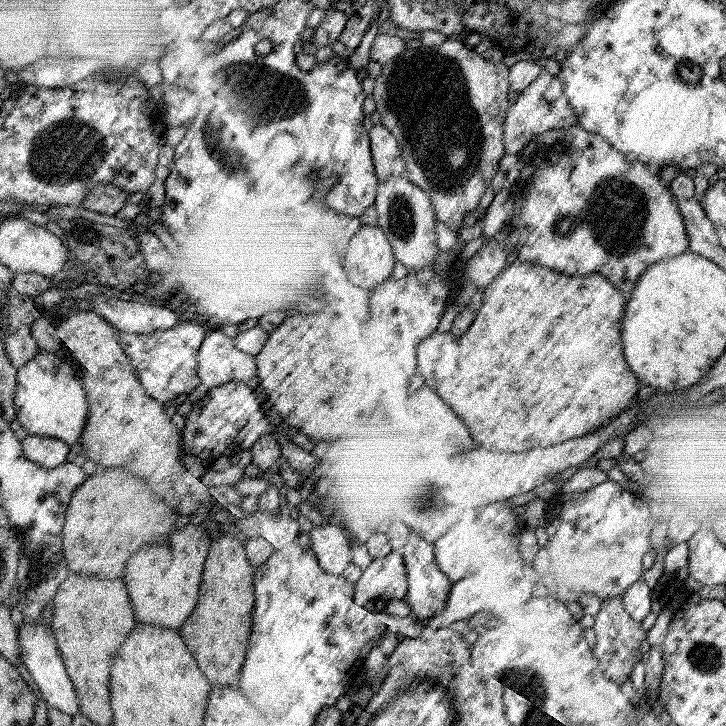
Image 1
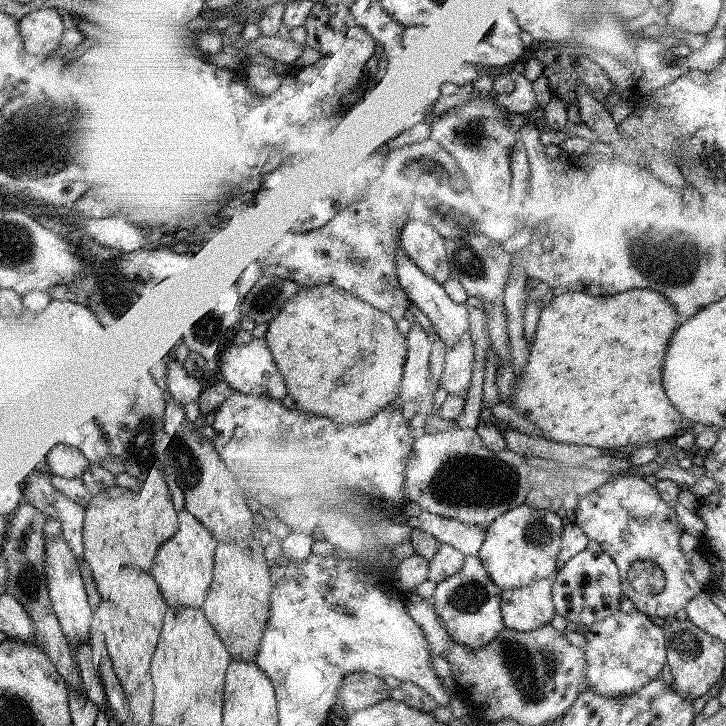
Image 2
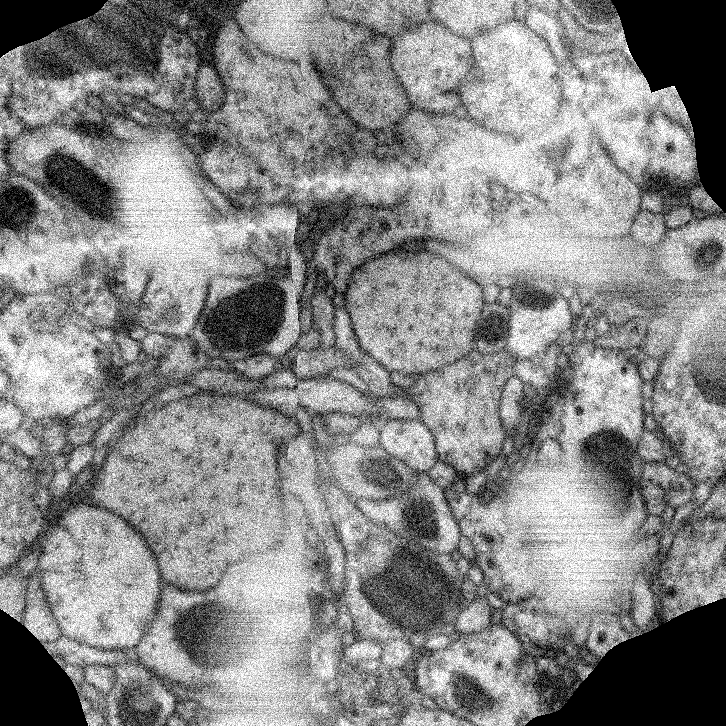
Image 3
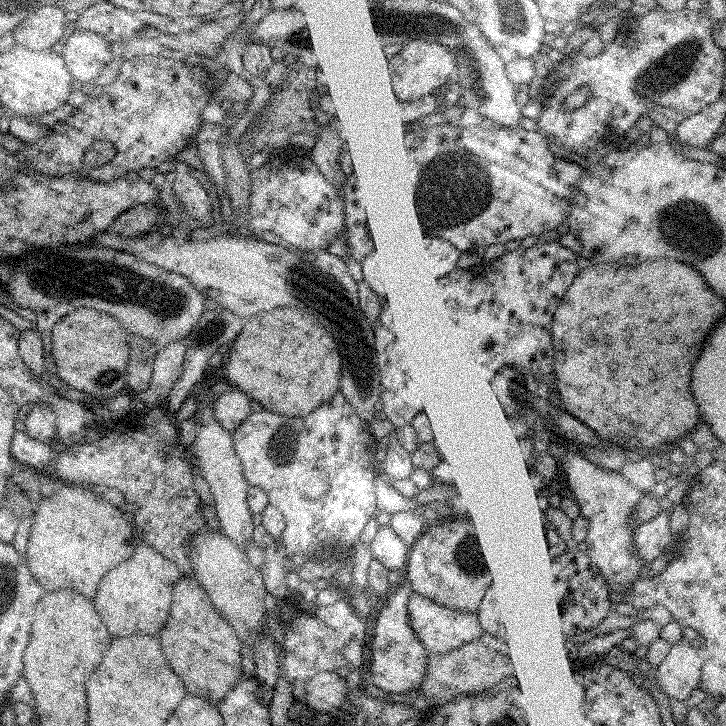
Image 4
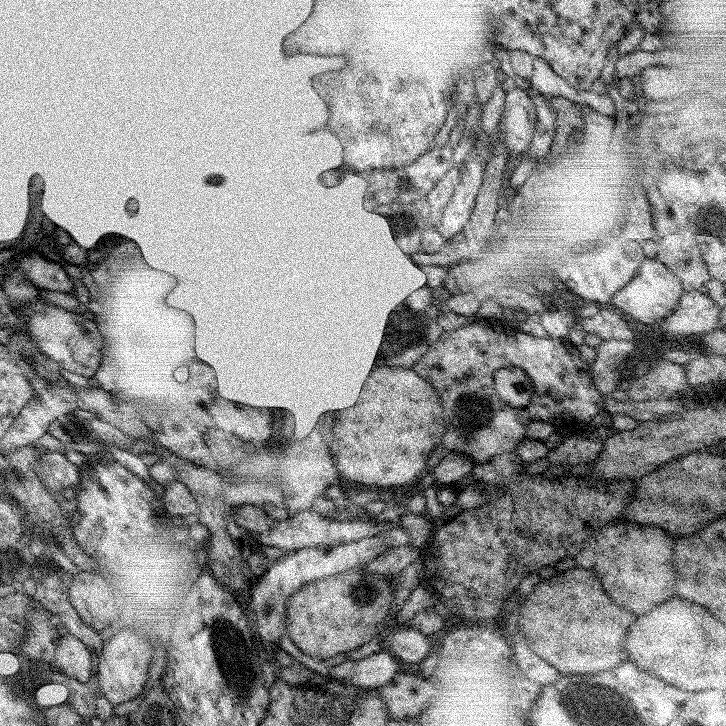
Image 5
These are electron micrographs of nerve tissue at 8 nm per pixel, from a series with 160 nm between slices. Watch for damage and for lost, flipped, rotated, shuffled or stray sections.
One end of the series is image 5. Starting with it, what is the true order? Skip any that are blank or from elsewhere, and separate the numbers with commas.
5, 4, 2, 3, 1

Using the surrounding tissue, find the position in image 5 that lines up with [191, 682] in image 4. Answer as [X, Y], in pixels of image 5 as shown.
[708, 507]

